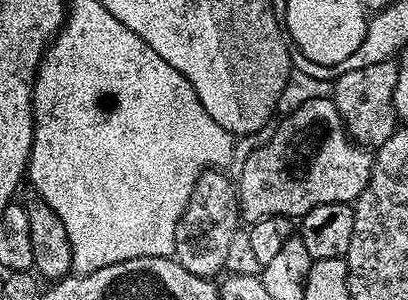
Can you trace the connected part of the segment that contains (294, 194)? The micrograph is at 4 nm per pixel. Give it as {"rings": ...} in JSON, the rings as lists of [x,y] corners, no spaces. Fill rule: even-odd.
{"rings":[[[314,98],[284,115],[279,121],[279,129],[260,148],[255,148],[248,154],[247,161],[243,164],[243,173],[237,176],[239,215],[244,221],[254,222],[270,216],[301,218],[309,210],[313,210],[313,206],[329,202],[351,204],[359,199],[371,180],[373,156],[362,144],[352,140],[334,99]]]}

